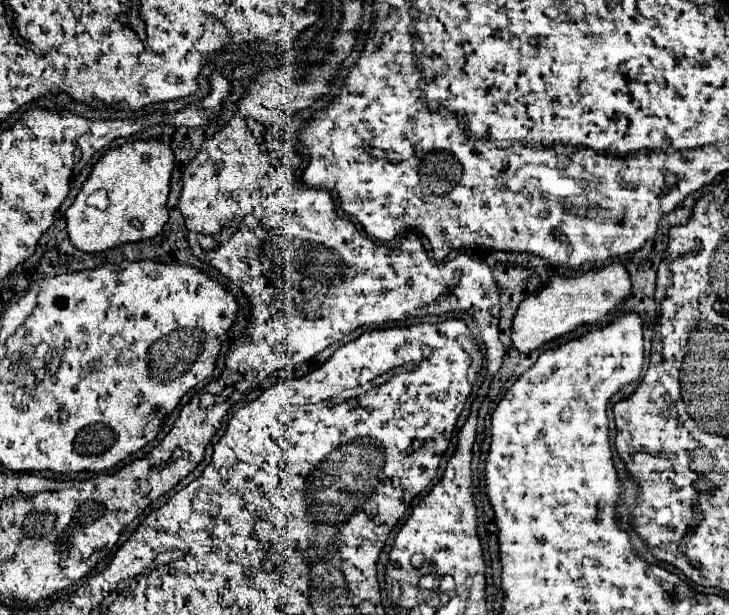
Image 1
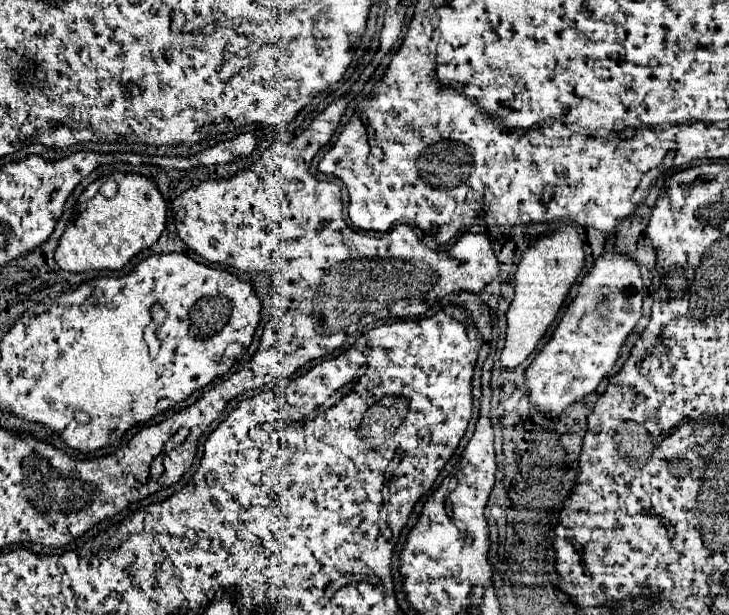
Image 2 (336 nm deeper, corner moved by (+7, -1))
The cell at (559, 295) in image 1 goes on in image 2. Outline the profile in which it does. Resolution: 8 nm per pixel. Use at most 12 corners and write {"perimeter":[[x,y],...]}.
{"perimeter":[[575,227],[537,239],[515,273],[503,367],[537,347],[585,267]]}

